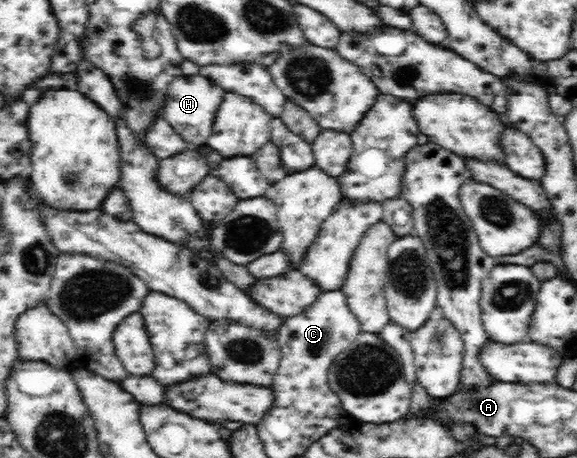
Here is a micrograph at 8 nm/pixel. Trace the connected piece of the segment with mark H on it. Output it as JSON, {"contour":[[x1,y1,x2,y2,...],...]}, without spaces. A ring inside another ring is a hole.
{"contour":[[178,76,168,88,168,96,166,96,166,104,164,104,164,118,182,138,186,138,186,142,206,144,208,136,212,134,212,124,216,118,216,110,220,108,222,96,224,96,224,90,216,84,212,84,208,78]]}

